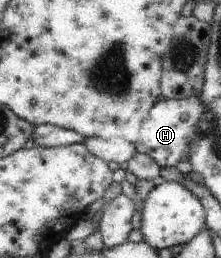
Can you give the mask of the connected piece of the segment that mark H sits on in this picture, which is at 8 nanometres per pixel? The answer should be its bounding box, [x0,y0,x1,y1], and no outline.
[131,95,205,168]

